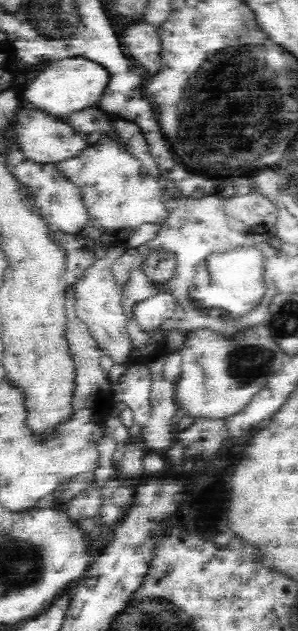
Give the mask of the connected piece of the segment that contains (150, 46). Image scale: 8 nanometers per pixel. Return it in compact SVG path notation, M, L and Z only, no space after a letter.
M146 22L128 24L122 30L122 44L128 54L138 60L138 64L150 72L158 72L160 68L160 40L154 32L154 26Z

